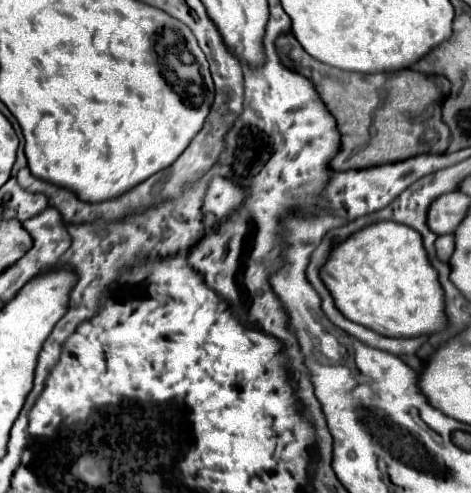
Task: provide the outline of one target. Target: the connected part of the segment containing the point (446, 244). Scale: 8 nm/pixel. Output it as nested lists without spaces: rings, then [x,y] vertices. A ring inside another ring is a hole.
[[[440,235],[434,245],[436,245],[436,257],[440,261],[448,261],[454,251],[454,235]]]

